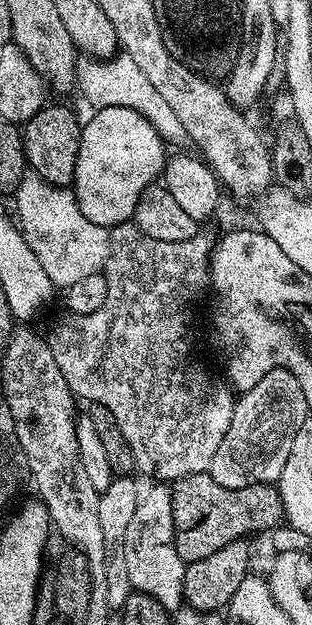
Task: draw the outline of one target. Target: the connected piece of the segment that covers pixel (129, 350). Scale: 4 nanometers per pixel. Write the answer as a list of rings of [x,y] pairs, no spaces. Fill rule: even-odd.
[[[134,221],[122,222],[119,226],[110,227],[111,232],[111,243],[109,244],[109,256],[107,257],[107,263],[104,264],[101,273],[105,276],[105,280],[109,284],[109,296],[105,300],[105,304],[101,304],[101,308],[97,308],[97,312],[89,312],[88,314],[72,314],[68,313],[67,318],[63,318],[55,327],[52,328],[51,334],[46,335],[47,347],[53,352],[53,360],[57,360],[57,368],[61,368],[61,376],[65,376],[68,388],[71,389],[72,395],[76,399],[84,398],[84,403],[90,404],[96,402],[101,404],[105,408],[109,408],[109,412],[113,412],[113,420],[117,420],[117,428],[121,428],[121,436],[125,436],[125,440],[129,440],[129,448],[133,452],[133,460],[135,461],[135,470],[138,473],[148,474],[151,480],[174,480],[176,478],[184,478],[190,474],[202,474],[204,472],[210,471],[211,461],[213,456],[217,452],[217,444],[221,444],[221,440],[225,440],[225,432],[229,432],[229,420],[233,420],[233,412],[235,411],[236,399],[233,397],[232,391],[228,389],[226,385],[218,386],[205,371],[199,366],[194,366],[193,363],[187,359],[187,305],[191,302],[191,297],[198,292],[199,289],[204,289],[205,283],[209,278],[209,254],[205,249],[198,250],[195,247],[196,243],[194,241],[190,242],[166,242],[165,240],[153,240],[153,236],[145,236],[141,233],[137,227],[135,227]]]

